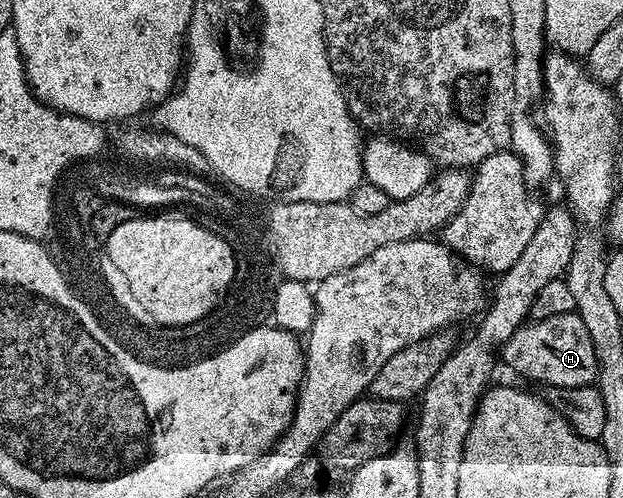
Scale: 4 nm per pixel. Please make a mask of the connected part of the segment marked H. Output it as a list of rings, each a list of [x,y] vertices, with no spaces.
[[[578,311],[524,323],[502,344],[501,360],[517,375],[536,380],[539,384],[548,384],[552,390],[594,385],[599,375],[593,338],[589,338],[589,330],[585,330],[585,322],[581,322]]]

